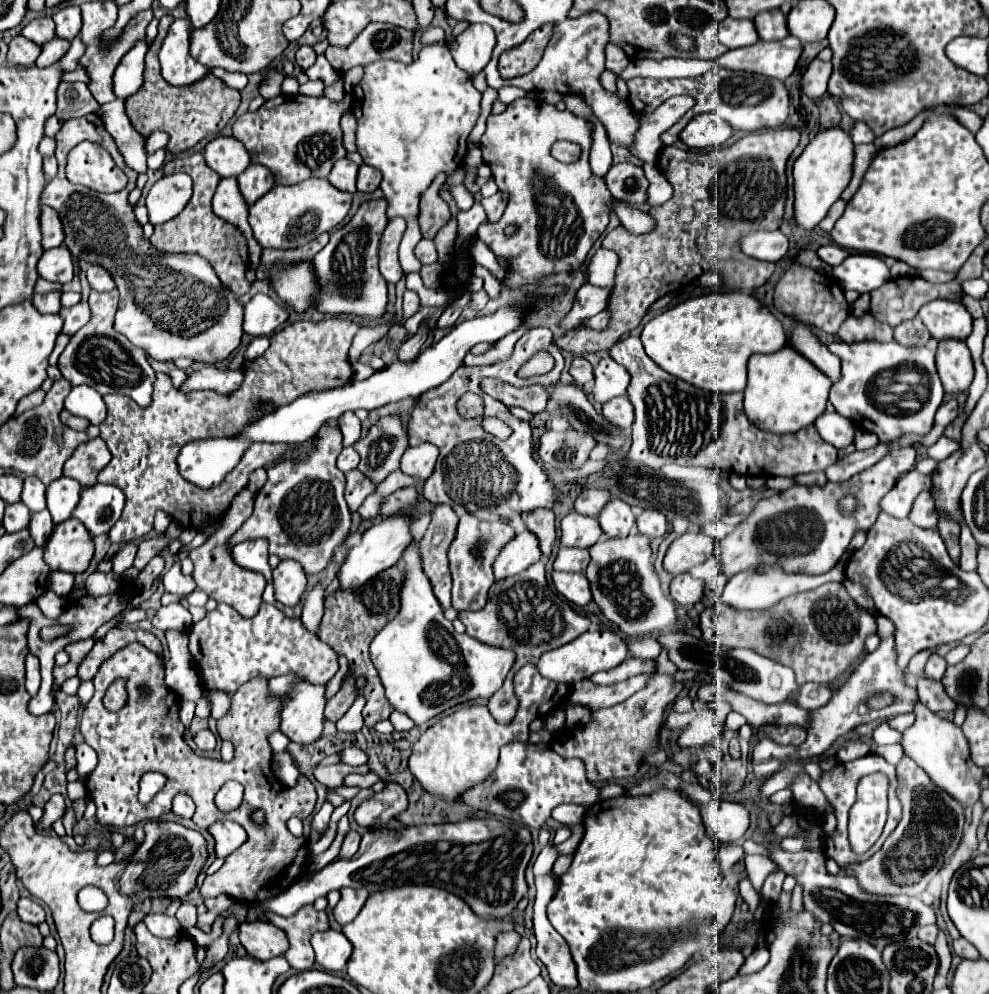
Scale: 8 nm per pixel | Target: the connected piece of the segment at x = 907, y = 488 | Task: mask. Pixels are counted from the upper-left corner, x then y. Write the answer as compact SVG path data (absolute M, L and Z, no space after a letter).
M916 469L908 471L906 475L902 475L896 485L884 495L884 499L880 501L880 511L904 519L908 517L910 509L912 509L912 501L916 499L916 495L924 489L930 489L930 477L928 475L920 475Z

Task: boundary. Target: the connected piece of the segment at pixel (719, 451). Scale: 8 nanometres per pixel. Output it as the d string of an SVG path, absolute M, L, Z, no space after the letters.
M640 337L620 339L610 357L624 365L632 375L628 397L634 405L634 429L632 447L628 457L632 461L646 463L652 469L660 469L666 463L714 467L738 475L800 475L812 471L824 471L838 459L836 447L826 443L814 425L796 431L794 435L774 435L760 431L752 425L742 409L742 393L712 393L698 389L678 377L656 367L656 363L644 353Z

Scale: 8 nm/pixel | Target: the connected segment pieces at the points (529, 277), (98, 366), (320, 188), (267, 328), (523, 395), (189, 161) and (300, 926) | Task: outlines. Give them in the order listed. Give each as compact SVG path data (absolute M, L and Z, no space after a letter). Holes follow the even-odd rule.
M516 99L512 101L504 113L490 115L488 117L488 129L482 135L480 149L484 155L484 161L492 169L494 181L500 191L510 193L510 203L504 211L504 215L496 223L482 223L478 227L478 237L488 245L488 249L502 257L506 261L506 279L502 281L508 289L530 285L534 281L540 281L542 277L552 275L552 265L560 261L574 261L578 255L574 251L590 251L594 241L604 233L604 229L610 223L610 205L612 195L604 183L604 177L596 177L590 171L588 165L588 153L592 147L592 135L588 121L568 113L558 111L550 103L534 103L534 99ZM558 139L574 141L582 147L582 157L576 163L560 163L550 155L552 143ZM506 225L518 225L520 231L514 237L504 235Z
M116 289L110 293L90 291L90 311L92 317L88 325L76 331L70 337L70 343L58 357L58 369L64 379L72 385L90 385L100 395L108 393L122 393L132 397L140 407L148 407L152 403L152 383L154 383L154 369L148 363L148 357L142 349L134 347L124 335L114 331L114 313L118 307L118 293Z
M306 179L296 185L274 185L254 205L250 205L248 223L262 249L294 249L310 243L320 233L332 231L350 211L352 193L330 185L328 179Z
M264 293L254 295L244 309L244 331L254 337L272 335L288 319L288 309L280 307Z
M484 379L482 391L498 401L502 401L506 407L522 407L530 413L540 413L546 409L546 403L550 399L548 391L540 385L532 387L512 387L500 379Z
M192 153L184 159L174 159L174 161L166 163L162 169L170 169L170 173L180 173L180 171L188 173L194 181L194 193L192 193L192 199L188 201L186 209L180 215L176 215L174 219L154 227L154 235L150 237L150 243L158 251L192 251L192 253L202 255L214 267L220 281L230 291L234 291L236 295L246 295L248 289L250 289L250 283L246 279L248 243L246 243L246 237L236 227L232 227L224 219L216 217L214 211L212 211L210 201L212 201L214 189L220 183L216 171L206 167L202 153Z
M302 907L302 911L296 911L294 917L280 917L276 913L264 913L266 919L280 927L290 943L290 949L284 953L286 961L296 971L312 969L314 965L314 949L310 945L310 937L316 931L330 929L326 911L316 911L314 907Z

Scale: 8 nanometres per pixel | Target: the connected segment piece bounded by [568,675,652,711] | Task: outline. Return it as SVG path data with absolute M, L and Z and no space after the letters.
M636 675L628 681L622 681L622 683L616 683L616 685L610 685L610 687L600 687L600 685L594 685L588 679L582 679L580 683L572 685L568 699L576 705L588 707L590 711L614 707L614 705L626 701L636 691L640 691L648 683L650 677L652 675Z

